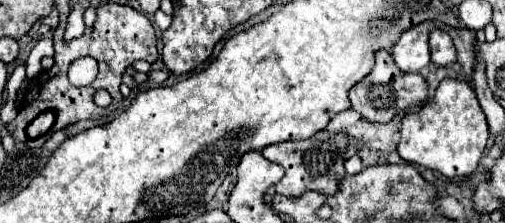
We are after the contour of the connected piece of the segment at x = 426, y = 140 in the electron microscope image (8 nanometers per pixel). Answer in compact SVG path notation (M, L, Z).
M444 79L436 89L436 97L422 105L420 111L408 113L402 119L398 155L404 161L438 171L444 177L472 175L488 141L486 115L480 109L474 89L460 79Z

